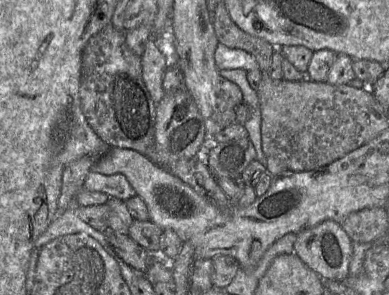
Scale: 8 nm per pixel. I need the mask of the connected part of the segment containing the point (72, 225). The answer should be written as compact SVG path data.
M75 202L68 207L59 217L55 218L48 228L37 238L34 249L40 249L46 243L67 234L86 233L98 241L102 247L113 257L116 258L112 251L115 251L109 243L106 235L94 229L82 221L76 214L79 206Z

